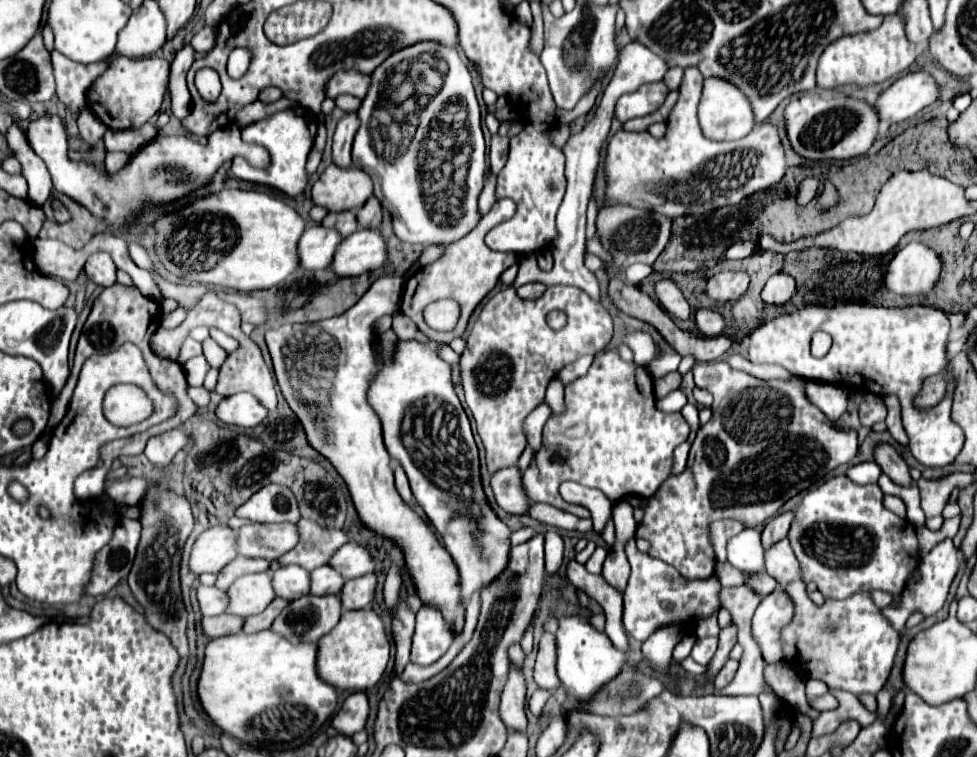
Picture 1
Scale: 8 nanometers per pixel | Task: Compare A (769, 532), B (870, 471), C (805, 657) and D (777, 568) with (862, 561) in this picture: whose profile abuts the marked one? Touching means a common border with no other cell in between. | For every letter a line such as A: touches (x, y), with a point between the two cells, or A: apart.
A: touches (790, 524)
B: touches (859, 484)
C: touches (848, 596)
D: touches (796, 557)

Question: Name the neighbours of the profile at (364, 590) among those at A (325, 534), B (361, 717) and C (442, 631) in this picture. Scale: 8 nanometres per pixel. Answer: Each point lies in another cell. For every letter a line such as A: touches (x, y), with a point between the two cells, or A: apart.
A: apart
B: apart
C: apart

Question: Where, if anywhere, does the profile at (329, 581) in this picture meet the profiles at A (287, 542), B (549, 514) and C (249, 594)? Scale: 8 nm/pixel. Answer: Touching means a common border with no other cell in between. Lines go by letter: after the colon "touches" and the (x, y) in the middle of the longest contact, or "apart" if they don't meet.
A: apart
B: apart
C: apart

